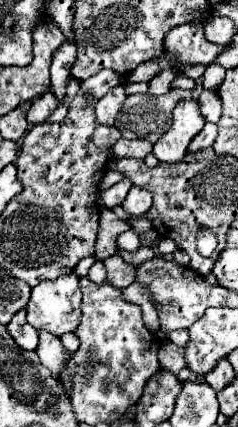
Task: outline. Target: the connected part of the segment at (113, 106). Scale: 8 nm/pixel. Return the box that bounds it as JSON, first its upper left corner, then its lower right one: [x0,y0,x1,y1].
[96,84,126,126]

